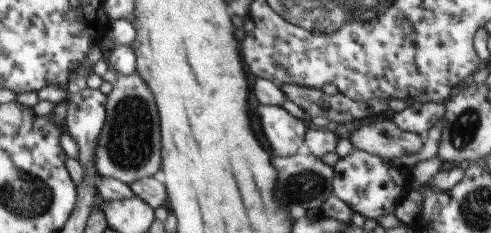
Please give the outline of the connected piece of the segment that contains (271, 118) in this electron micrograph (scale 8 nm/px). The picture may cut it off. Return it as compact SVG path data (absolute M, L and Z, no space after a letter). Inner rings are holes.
M259 106L263 130L269 138L273 156L291 156L304 150L307 120L298 120L279 106Z

